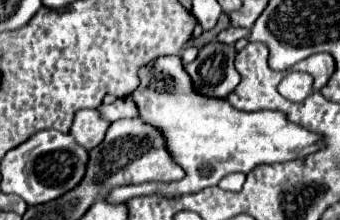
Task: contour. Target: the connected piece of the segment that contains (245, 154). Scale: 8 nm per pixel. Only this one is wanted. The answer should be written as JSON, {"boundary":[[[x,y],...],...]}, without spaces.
{"boundary":[[[165,55],[155,59],[155,63],[141,67],[139,79],[139,87],[131,93],[139,109],[139,119],[163,133],[169,155],[185,169],[187,175],[172,184],[149,182],[115,188],[105,199],[108,203],[119,204],[141,195],[157,194],[173,198],[183,193],[195,193],[217,185],[233,171],[249,173],[261,163],[299,159],[323,147],[319,135],[303,127],[295,127],[295,123],[287,121],[287,117],[279,111],[241,111],[231,107],[227,99],[197,93],[179,55]]]}

